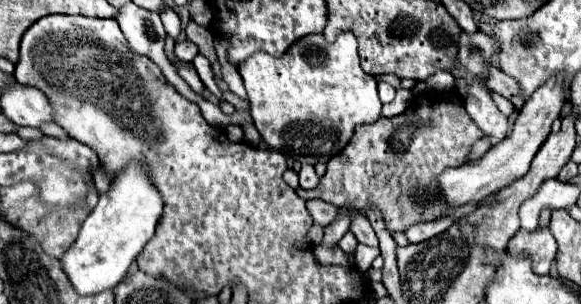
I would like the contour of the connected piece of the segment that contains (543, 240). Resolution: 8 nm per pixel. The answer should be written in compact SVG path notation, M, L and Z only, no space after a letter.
M519 229L511 237L507 251L511 257L529 257L533 261L533 271L537 271L537 275L547 275L551 263L555 261L557 243L549 229Z

